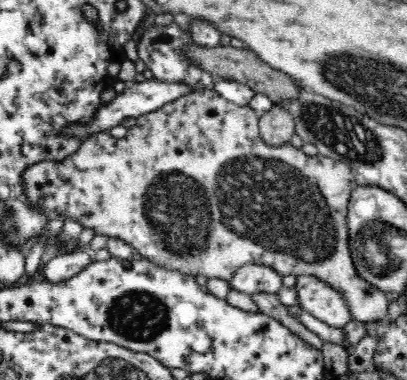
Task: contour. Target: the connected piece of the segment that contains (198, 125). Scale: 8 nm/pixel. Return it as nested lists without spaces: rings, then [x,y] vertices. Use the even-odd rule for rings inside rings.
[[[213,89],[205,92],[186,93],[184,96],[177,97],[175,100],[138,117],[136,124],[131,126],[122,138],[115,138],[111,133],[107,134],[105,131],[83,139],[76,146],[75,152],[69,153],[61,160],[39,160],[35,164],[28,165],[20,177],[20,188],[23,188],[23,194],[25,194],[29,206],[43,212],[46,220],[50,220],[53,216],[63,218],[64,224],[67,222],[77,223],[80,228],[91,230],[95,236],[123,240],[133,249],[134,254],[141,255],[149,262],[168,271],[179,271],[192,277],[206,276],[207,278],[221,278],[221,280],[230,281],[239,268],[251,263],[269,267],[281,278],[291,276],[291,274],[297,278],[313,276],[339,294],[348,314],[351,315],[351,320],[359,320],[359,322],[368,324],[386,320],[389,303],[387,303],[385,291],[371,284],[358,272],[353,252],[351,252],[348,208],[351,195],[359,185],[351,173],[351,169],[343,162],[319,154],[314,157],[309,156],[291,144],[279,148],[269,146],[260,135],[258,115],[248,104],[238,105],[229,102]]]

